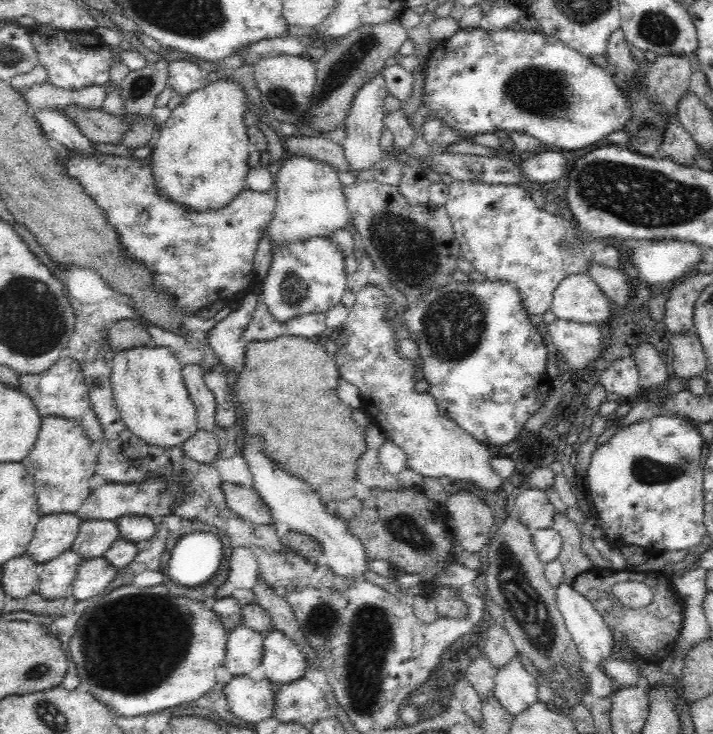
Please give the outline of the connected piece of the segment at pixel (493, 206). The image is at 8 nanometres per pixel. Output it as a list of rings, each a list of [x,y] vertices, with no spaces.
[[[453,180],[449,184],[448,200],[445,207],[454,225],[463,258],[471,262],[473,270],[484,274],[492,282],[508,282],[520,295],[523,307],[530,314],[544,314],[550,310],[552,291],[565,277],[585,273],[590,261],[621,269],[618,249],[606,245],[602,240],[580,239],[576,226],[560,215],[550,215],[538,209],[531,195],[524,187],[505,184],[486,184],[476,181]]]

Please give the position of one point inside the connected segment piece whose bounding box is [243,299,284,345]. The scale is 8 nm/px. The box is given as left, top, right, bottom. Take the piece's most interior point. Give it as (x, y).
(263, 326)

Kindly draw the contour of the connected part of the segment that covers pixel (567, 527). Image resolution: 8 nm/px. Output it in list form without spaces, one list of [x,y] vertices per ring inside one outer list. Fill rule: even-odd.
[[[555,510],[551,527],[561,536],[563,543],[557,555],[564,567],[563,578],[571,584],[577,574],[587,571],[592,564],[581,551],[582,536],[578,532],[576,523],[564,511]]]

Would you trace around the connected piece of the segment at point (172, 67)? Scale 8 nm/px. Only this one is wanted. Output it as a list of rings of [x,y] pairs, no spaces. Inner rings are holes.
[[[180,59],[169,60],[168,63],[167,84],[173,92],[182,97],[188,96],[209,82],[206,79],[207,72],[192,61]]]

